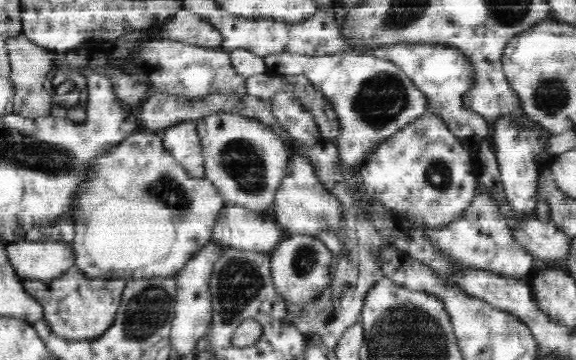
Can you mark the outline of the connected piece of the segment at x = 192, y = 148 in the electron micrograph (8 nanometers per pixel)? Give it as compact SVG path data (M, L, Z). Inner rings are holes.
M184 121L165 128L161 135L163 145L169 153L195 179L201 179L205 174L203 150L198 138L195 121Z

